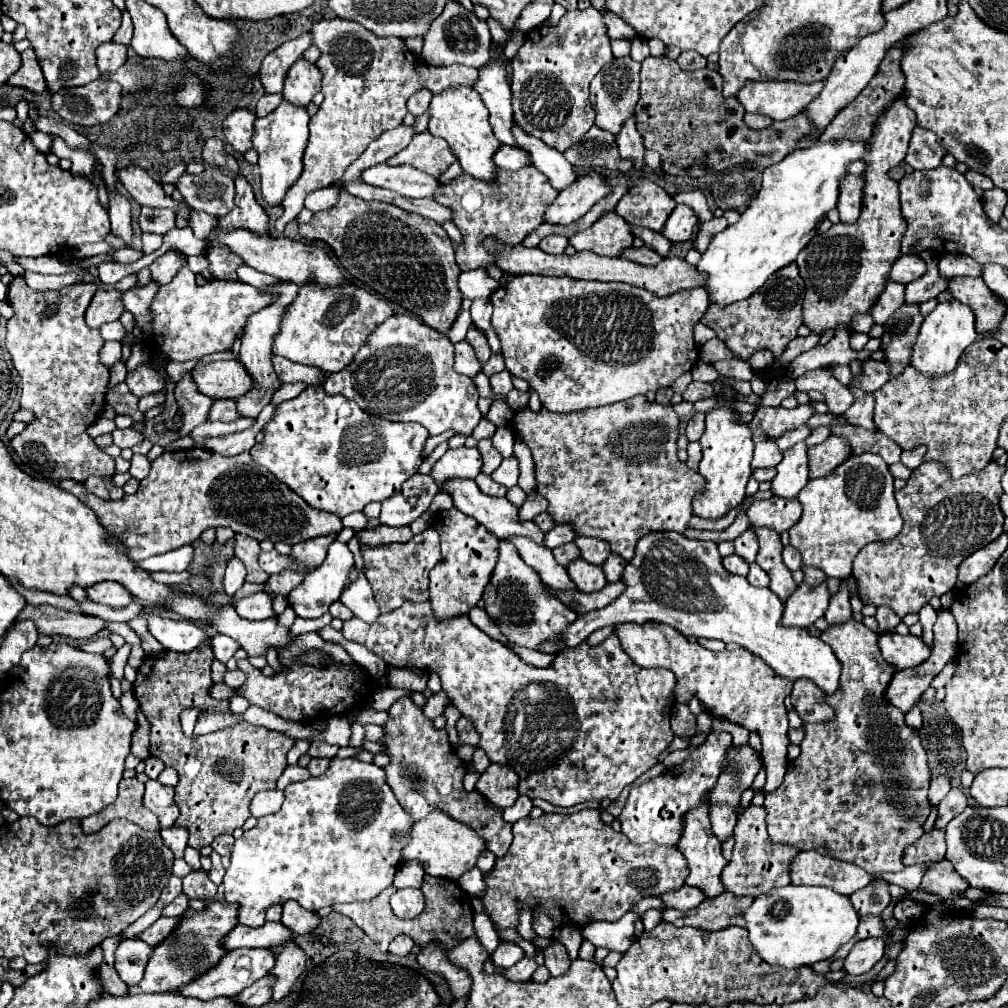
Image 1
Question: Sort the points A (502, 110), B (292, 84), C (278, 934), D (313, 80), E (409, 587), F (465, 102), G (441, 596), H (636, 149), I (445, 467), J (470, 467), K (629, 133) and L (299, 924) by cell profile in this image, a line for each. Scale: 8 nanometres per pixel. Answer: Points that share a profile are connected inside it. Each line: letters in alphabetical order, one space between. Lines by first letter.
A
B D
C
E
F
G
H K
I J
L

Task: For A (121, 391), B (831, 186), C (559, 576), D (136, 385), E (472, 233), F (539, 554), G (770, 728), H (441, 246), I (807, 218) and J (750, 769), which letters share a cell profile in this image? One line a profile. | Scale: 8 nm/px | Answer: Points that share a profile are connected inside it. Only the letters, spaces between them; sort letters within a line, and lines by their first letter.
A
B I
C F
D
E
G
H
J

